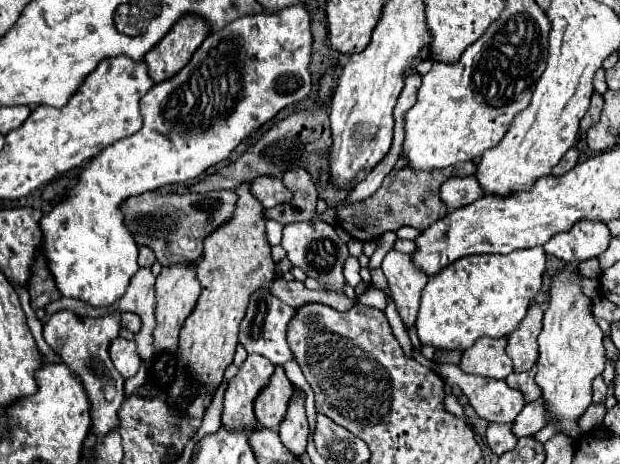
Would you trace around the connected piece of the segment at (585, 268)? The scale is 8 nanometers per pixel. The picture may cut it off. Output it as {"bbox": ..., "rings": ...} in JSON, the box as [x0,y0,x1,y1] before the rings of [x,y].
{"bbox":[576,258,602,278],"rings":[[[598,258],[586,260],[586,262],[578,264],[576,268],[578,268],[578,274],[580,274],[582,278],[596,278],[596,276],[602,274],[602,270],[600,270],[600,266],[598,266]]]}

